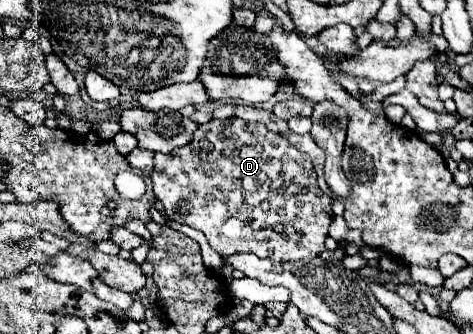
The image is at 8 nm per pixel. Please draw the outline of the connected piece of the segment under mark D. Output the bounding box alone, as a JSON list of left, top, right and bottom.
[150,117,332,261]

